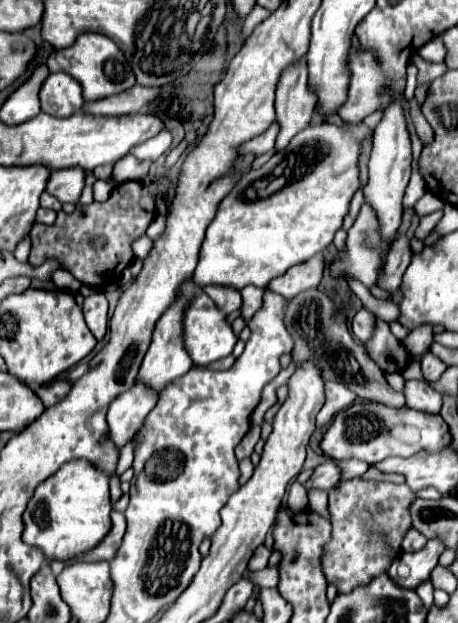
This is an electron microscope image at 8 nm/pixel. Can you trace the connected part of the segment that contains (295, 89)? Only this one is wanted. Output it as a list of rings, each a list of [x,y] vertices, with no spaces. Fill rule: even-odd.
[[[305,60],[299,66],[285,70],[277,86],[277,124],[279,134],[275,142],[275,152],[285,150],[295,134],[313,124],[313,110],[317,98],[309,92],[309,78]]]

